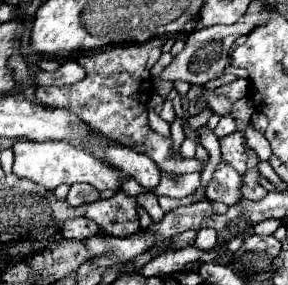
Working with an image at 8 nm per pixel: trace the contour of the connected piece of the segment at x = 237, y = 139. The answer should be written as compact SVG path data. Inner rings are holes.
M236 130L234 134L230 136L224 136L220 140L220 148L222 148L222 160L232 164L240 174L246 172L246 160L248 160L248 154L242 146L242 134Z

